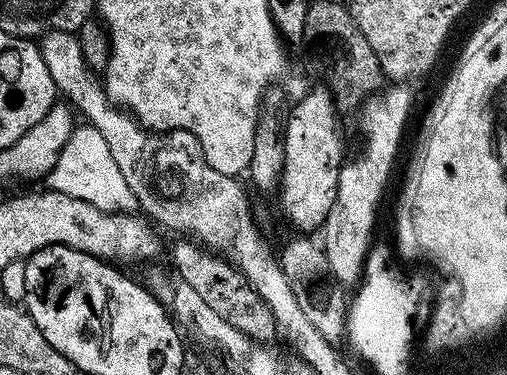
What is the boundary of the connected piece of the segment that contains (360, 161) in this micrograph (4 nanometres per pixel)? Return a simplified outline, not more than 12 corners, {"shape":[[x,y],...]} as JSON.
{"shape":[[410,87],[364,100],[363,149],[321,229],[330,275],[358,285],[411,112]]}

